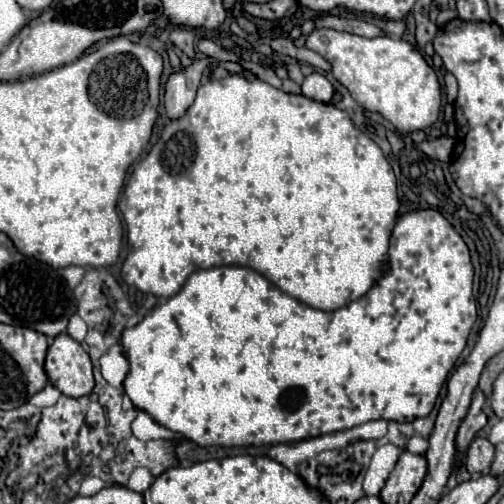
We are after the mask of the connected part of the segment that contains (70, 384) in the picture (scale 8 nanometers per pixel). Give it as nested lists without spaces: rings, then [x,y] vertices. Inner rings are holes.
[[[68,333],[58,335],[52,341],[46,353],[44,369],[48,381],[66,397],[82,397],[94,389],[90,357]]]

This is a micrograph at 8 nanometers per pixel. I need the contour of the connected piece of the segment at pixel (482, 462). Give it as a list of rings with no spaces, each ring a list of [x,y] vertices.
[[[476,437],[466,453],[466,469],[472,475],[486,473],[494,461],[494,445],[486,437]]]

